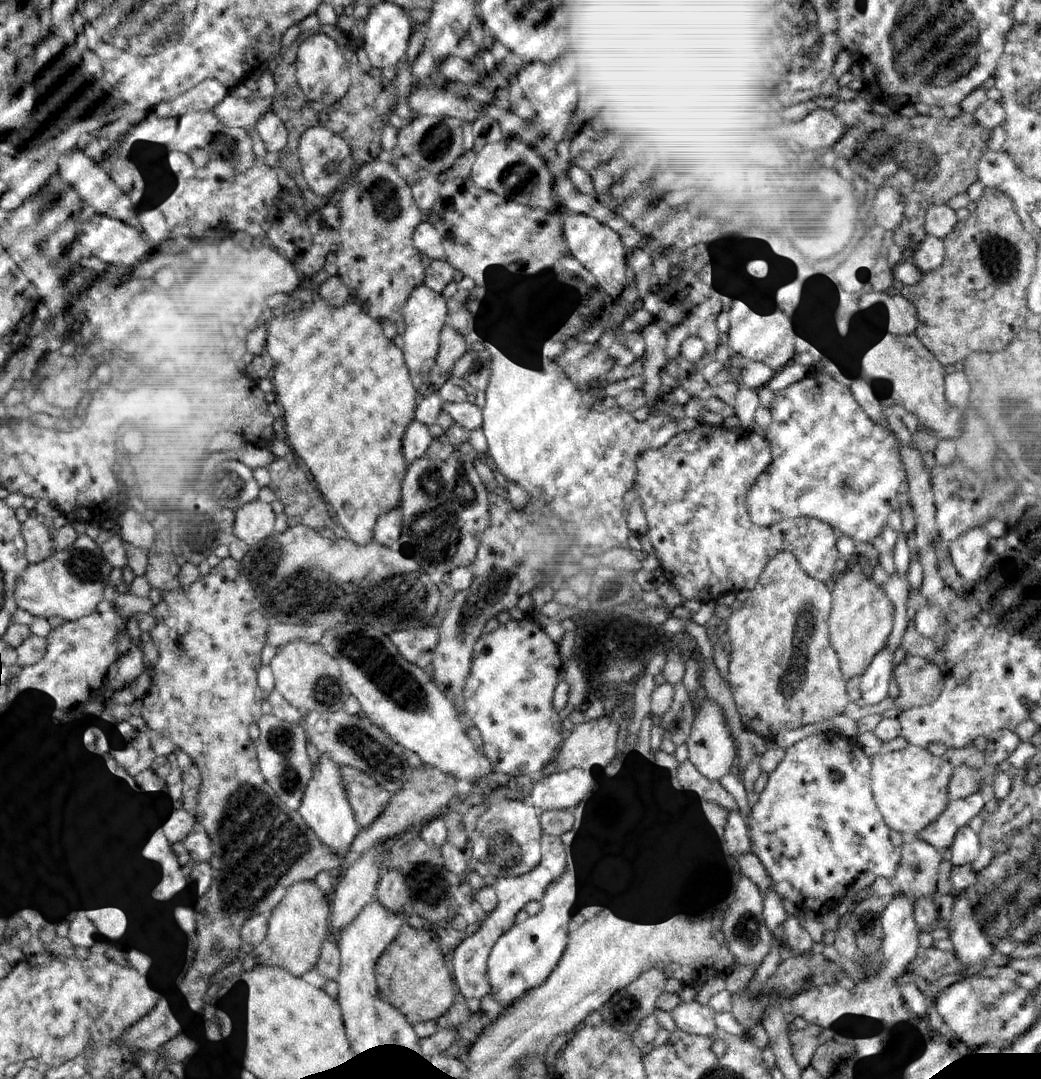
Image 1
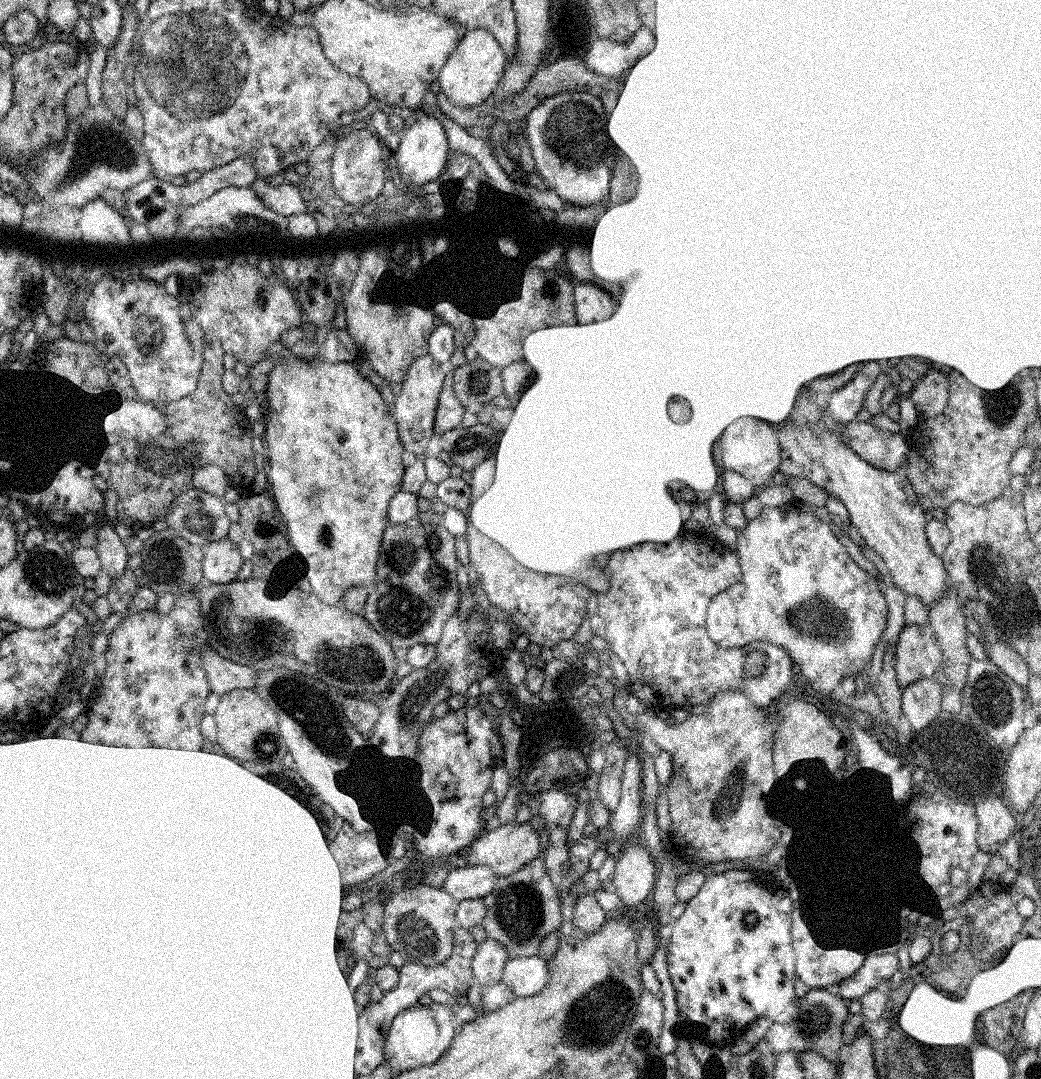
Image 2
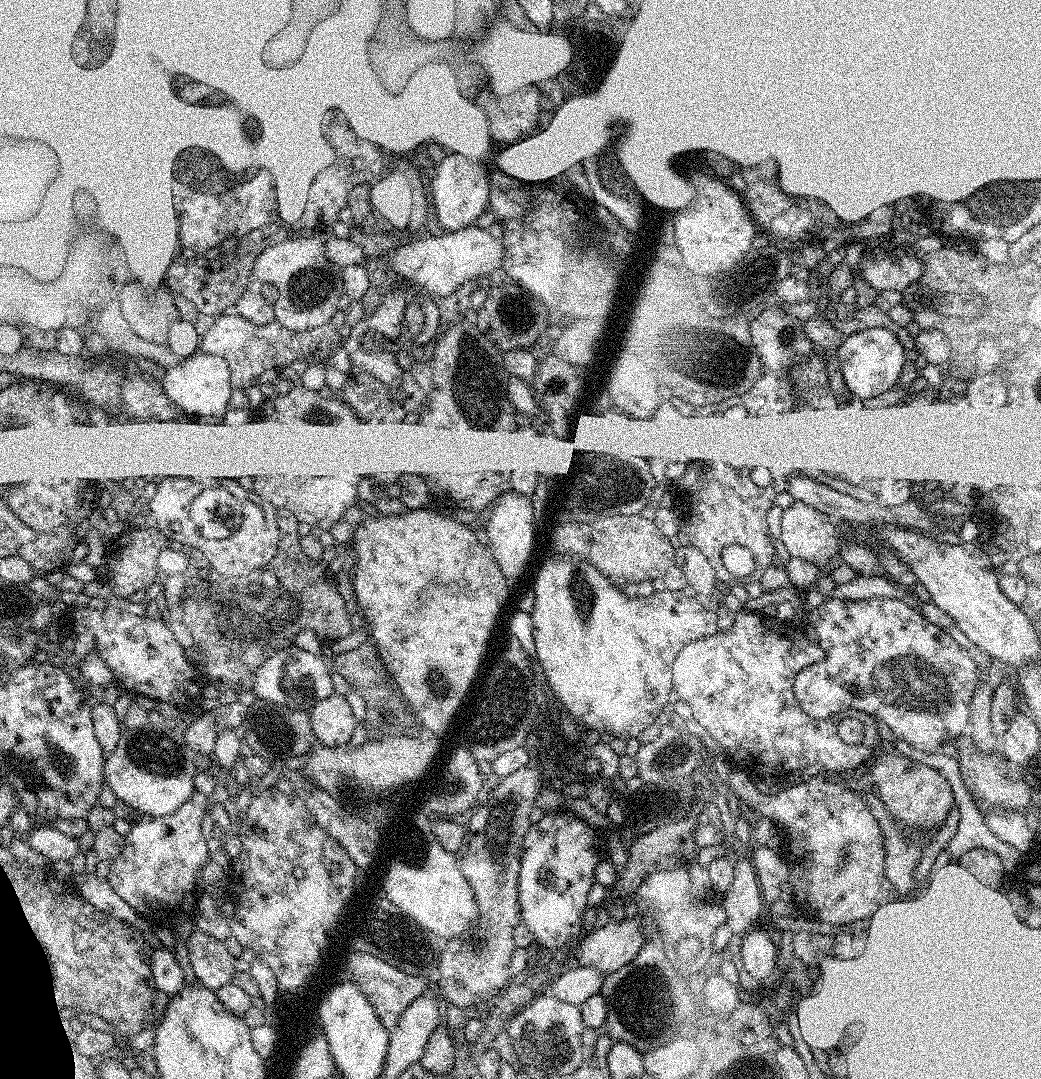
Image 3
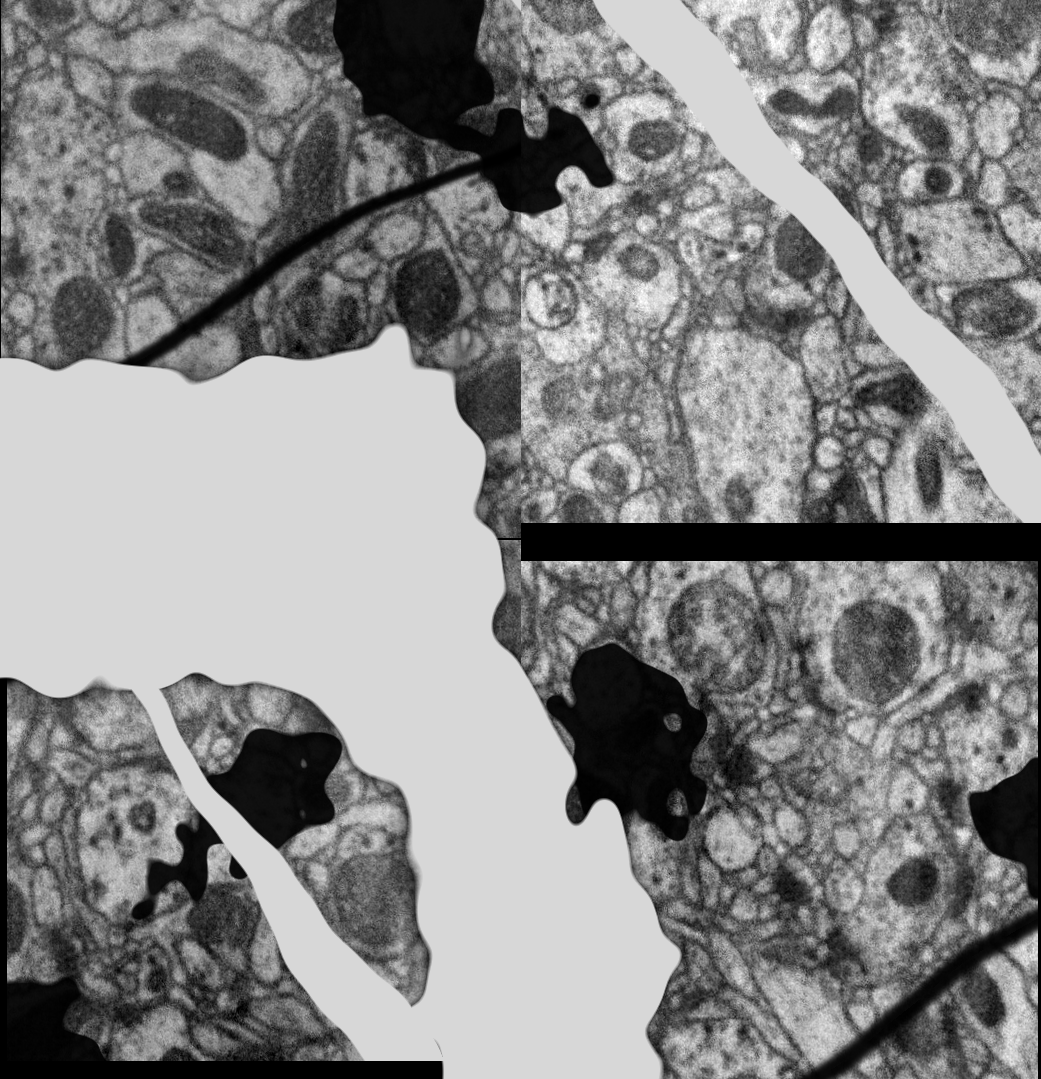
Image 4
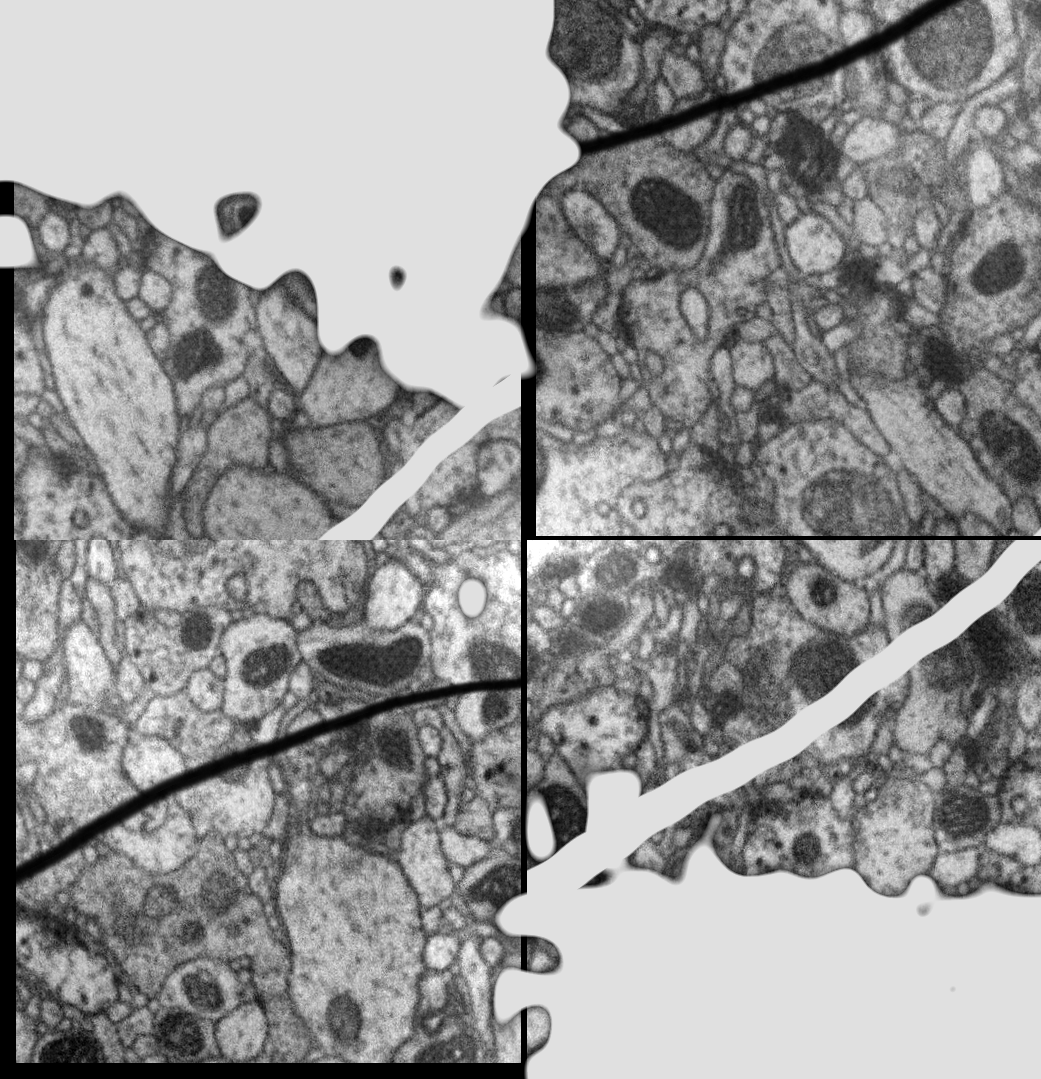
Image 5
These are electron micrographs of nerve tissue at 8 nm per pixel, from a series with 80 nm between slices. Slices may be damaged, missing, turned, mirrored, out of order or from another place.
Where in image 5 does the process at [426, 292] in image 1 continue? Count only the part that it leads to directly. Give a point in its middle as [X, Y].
[421, 858]

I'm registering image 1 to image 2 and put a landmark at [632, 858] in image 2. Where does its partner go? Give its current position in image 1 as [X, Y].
[706, 742]

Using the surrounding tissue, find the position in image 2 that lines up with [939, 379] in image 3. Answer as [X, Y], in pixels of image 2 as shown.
[887, 370]

